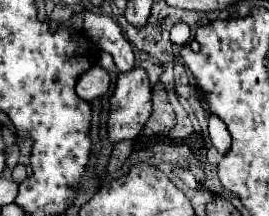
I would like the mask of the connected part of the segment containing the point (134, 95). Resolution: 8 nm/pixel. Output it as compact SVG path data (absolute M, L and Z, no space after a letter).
M106 51L100 55L100 65L104 69L110 69L112 73L116 73L116 77L118 77L114 95L110 99L110 107L112 109L110 109L110 119L108 119L108 137L110 137L112 143L118 143L122 139L134 139L142 131L146 119L152 113L152 87L150 87L148 73L142 67L134 67L134 69L126 71L126 73L118 71L116 65L114 65L112 55L106 53Z

